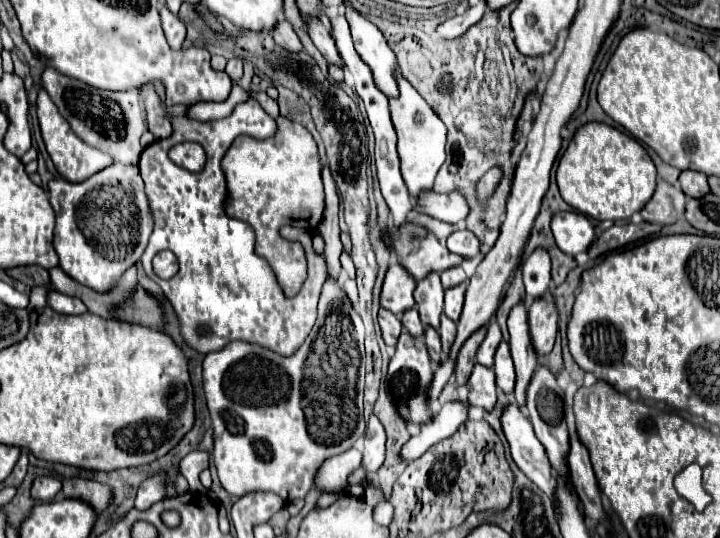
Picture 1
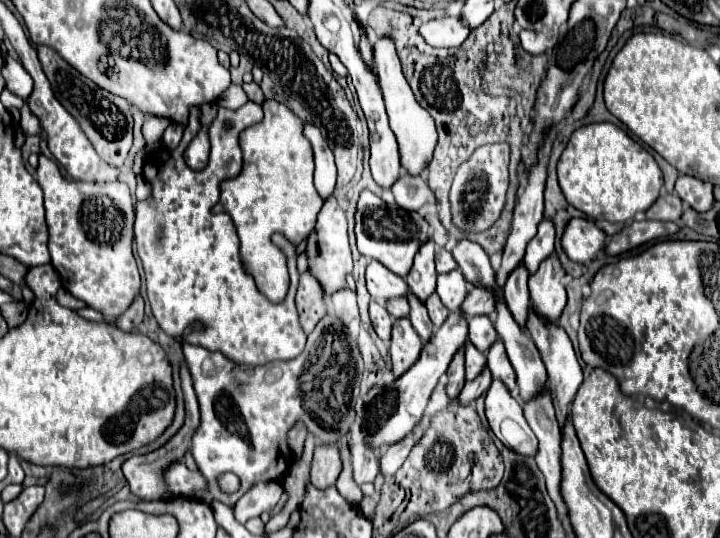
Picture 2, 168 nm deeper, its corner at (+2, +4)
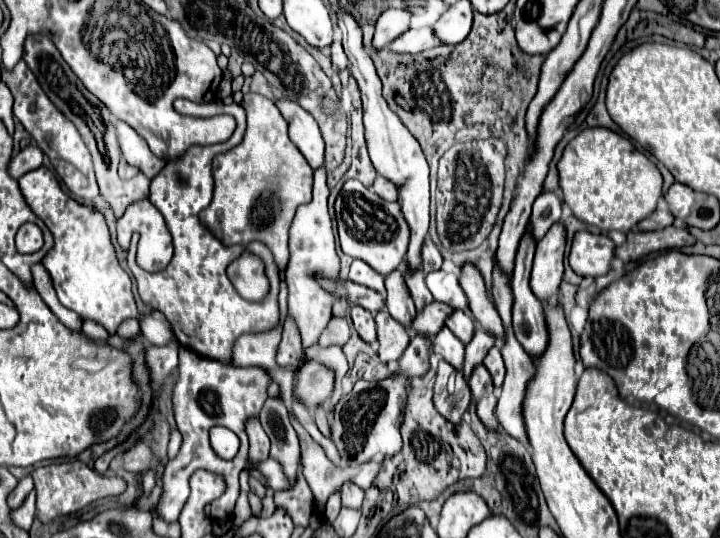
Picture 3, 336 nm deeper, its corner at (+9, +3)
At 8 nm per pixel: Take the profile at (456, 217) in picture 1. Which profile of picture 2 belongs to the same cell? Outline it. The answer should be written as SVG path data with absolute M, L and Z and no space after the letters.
M401 171L401 177L397 183L393 183L393 197L399 207L407 211L419 211L425 203L435 203L435 195L427 187L427 181L421 175L411 175Z

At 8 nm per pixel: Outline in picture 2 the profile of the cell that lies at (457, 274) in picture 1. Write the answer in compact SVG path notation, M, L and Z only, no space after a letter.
M445 247L437 249L437 253L435 253L435 265L437 265L437 273L449 273L449 271L457 269L457 263L455 263L453 255Z

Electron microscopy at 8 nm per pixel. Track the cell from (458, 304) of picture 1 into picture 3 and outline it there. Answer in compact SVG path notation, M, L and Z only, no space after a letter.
M444 270L430 272L426 276L426 286L432 292L434 300L444 302L444 304L450 304L450 306L456 306L460 310L466 310L468 308L466 294L462 292L462 288L458 284L458 276L456 274L444 272Z

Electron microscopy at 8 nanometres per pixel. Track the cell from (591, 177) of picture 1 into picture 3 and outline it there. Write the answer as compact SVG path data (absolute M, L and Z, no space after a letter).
M600 126L586 128L568 142L558 162L558 176L564 202L572 214L600 230L632 230L634 224L656 210L658 196L662 194L662 174L658 168L628 138Z

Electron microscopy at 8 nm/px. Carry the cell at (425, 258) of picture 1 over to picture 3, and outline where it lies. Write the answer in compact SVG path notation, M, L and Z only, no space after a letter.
M346 180L342 192L336 198L336 222L340 248L344 254L364 260L382 276L394 272L406 258L410 226L404 220L398 202L386 202L374 190L366 188L358 180Z

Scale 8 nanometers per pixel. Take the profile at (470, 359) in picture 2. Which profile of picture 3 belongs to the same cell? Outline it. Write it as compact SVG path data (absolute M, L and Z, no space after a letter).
M442 328L436 336L434 336L434 348L432 348L434 354L442 356L448 364L452 364L456 370L462 370L464 366L464 352L466 352L466 346L448 330L448 328Z

